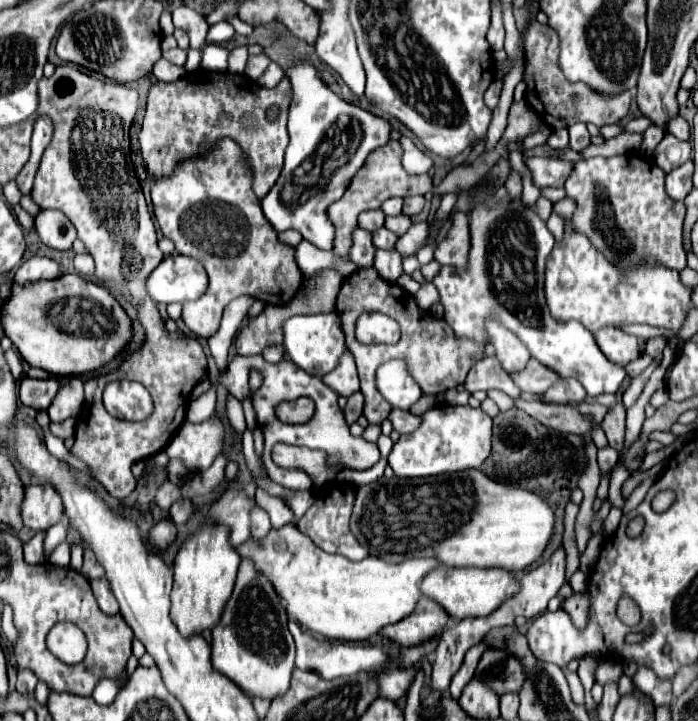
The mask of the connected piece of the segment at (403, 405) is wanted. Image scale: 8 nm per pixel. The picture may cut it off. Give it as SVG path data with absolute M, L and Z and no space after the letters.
M389 360L379 366L377 370L377 390L383 394L383 398L399 410L409 410L419 398L421 388L415 384L413 376L409 374L405 360Z

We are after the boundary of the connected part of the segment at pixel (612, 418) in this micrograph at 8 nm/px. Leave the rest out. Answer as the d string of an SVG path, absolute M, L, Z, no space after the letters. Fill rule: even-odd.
M615 404L609 408L605 420L601 422L609 446L615 450L623 448L623 436L625 436L625 406L623 404Z

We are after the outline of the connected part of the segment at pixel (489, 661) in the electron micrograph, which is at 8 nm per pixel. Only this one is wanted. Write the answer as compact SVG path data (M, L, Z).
M483 652L475 678L481 680L487 688L491 688L497 696L505 692L519 692L523 684L523 672L519 668L519 660L507 656L507 652Z

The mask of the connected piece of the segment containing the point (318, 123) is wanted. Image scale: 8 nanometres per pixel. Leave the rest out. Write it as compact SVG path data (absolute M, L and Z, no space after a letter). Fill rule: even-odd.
M293 58L291 64L285 68L285 76L289 78L293 86L293 98L289 106L291 142L285 152L285 166L279 180L269 190L269 194L261 200L263 214L277 232L293 228L293 230L299 230L303 238L315 244L317 248L333 250L335 226L327 216L327 208L343 196L347 184L351 182L355 172L363 166L367 154L389 140L391 128L387 120L341 100L323 82L315 64L309 60ZM339 116L349 116L357 120L357 148L351 154L349 152L345 154L321 152L321 146L327 142L329 134L337 126Z

